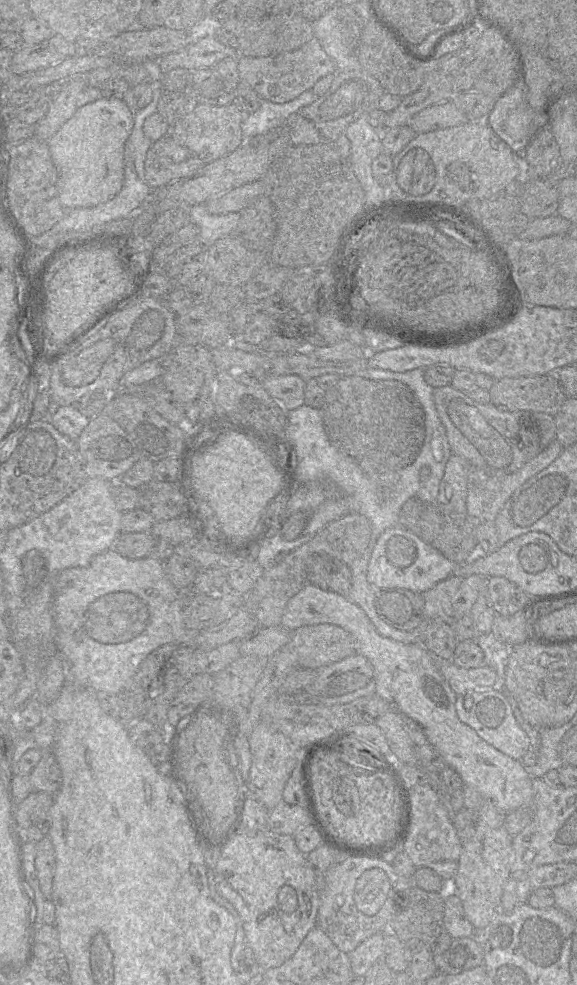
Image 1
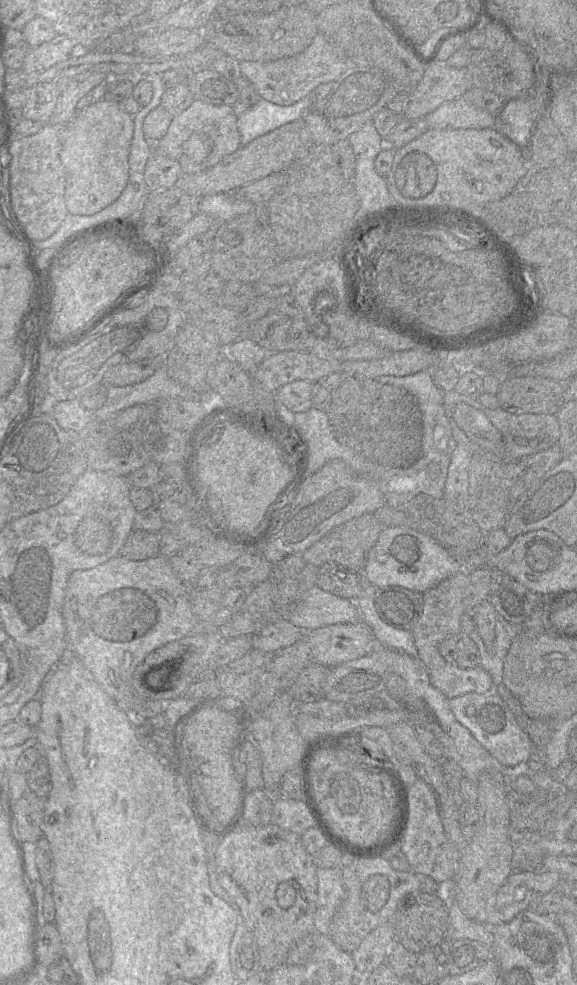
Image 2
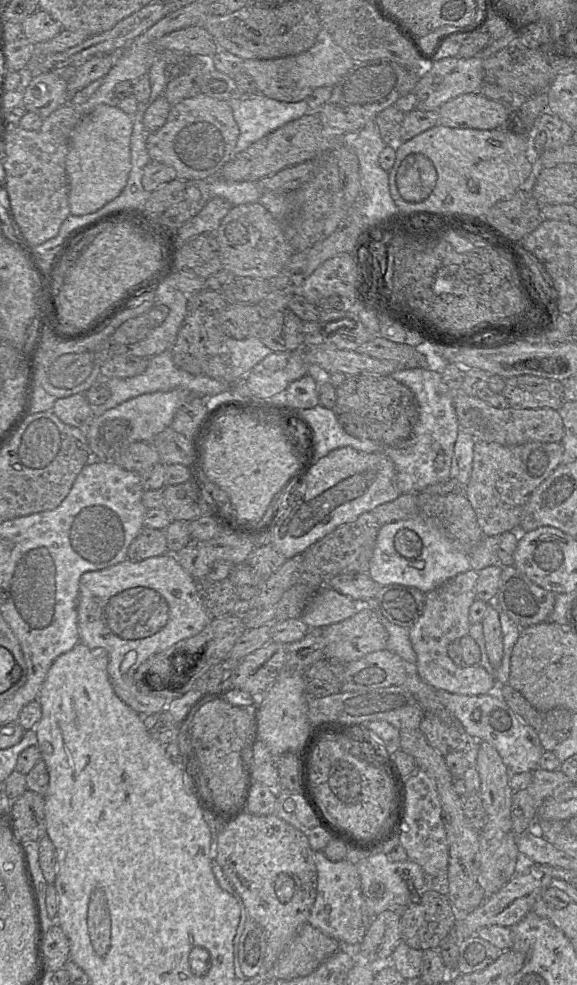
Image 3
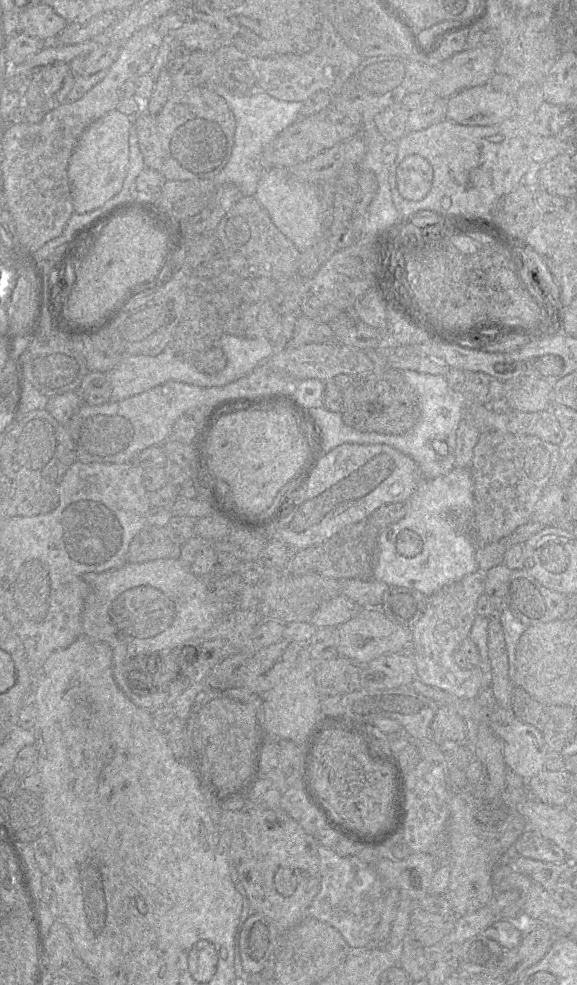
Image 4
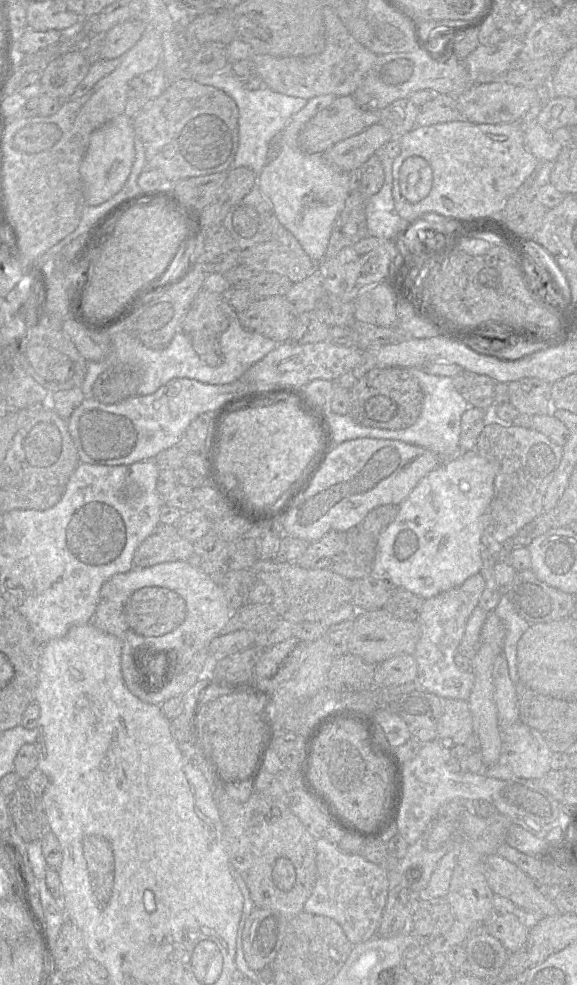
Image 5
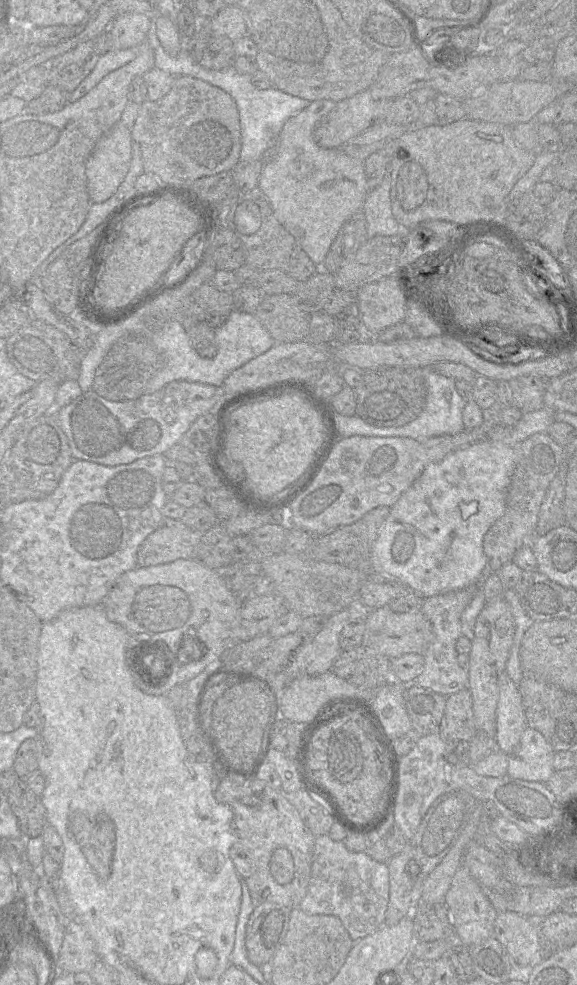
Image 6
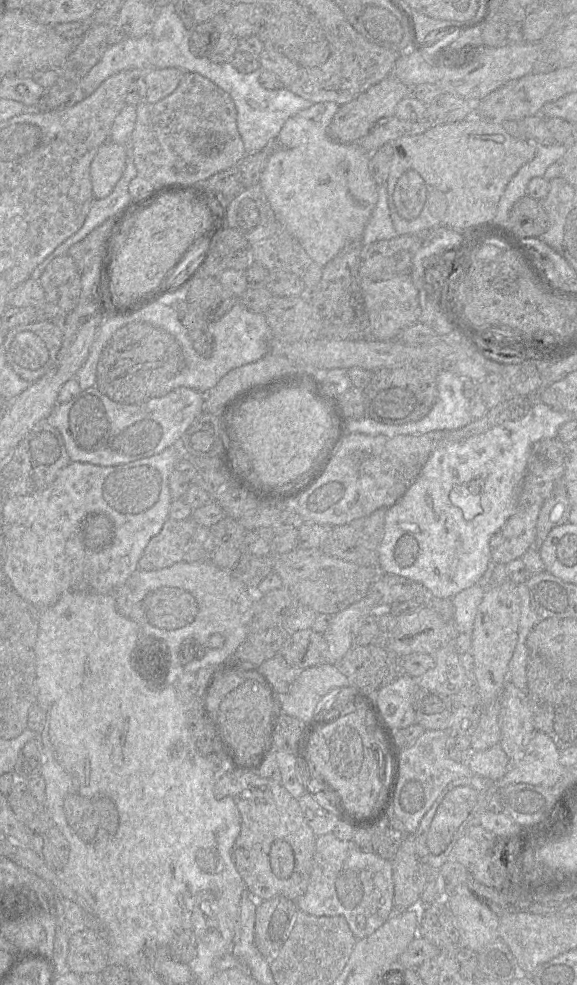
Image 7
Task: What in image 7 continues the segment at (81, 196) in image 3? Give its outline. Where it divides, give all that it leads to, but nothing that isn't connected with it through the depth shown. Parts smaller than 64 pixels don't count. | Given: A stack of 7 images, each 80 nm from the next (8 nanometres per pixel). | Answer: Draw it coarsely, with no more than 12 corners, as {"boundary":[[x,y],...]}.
{"boundary":[[105,141],[90,165],[94,199],[107,197],[126,167],[126,147]]}

